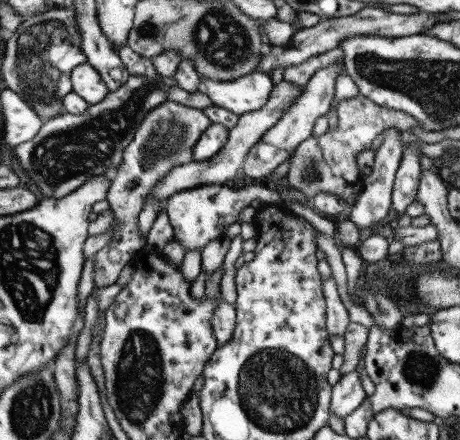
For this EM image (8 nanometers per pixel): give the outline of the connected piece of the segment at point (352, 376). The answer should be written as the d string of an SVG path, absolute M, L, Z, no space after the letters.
M356 371L343 374L338 382L331 386L329 415L333 414L343 419L353 410L356 410L364 398L366 395Z

